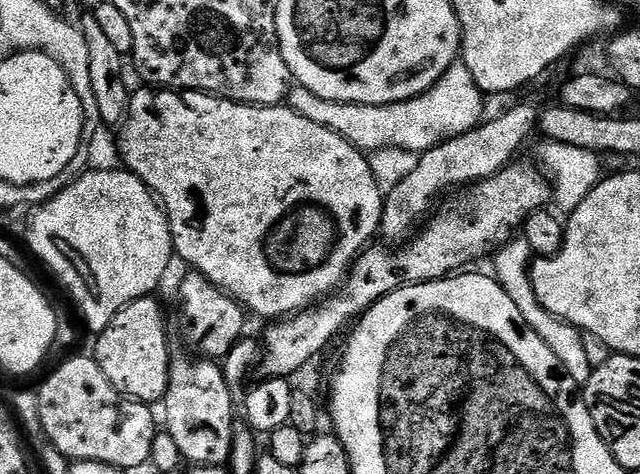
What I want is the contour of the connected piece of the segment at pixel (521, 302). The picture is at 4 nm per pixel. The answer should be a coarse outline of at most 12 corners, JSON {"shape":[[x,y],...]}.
{"shape":[[525,235],[493,253],[494,279],[579,386],[592,371],[587,341],[544,306],[530,281]]}

